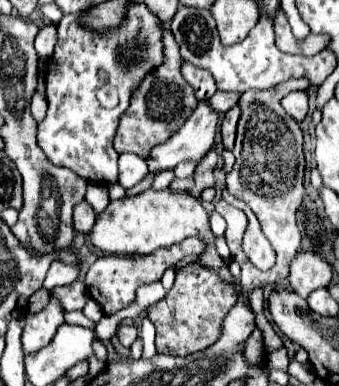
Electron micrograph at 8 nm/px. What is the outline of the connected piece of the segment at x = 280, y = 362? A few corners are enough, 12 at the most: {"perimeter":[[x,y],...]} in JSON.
{"perimeter":[[285,347],[267,355],[269,369],[287,369]]}

